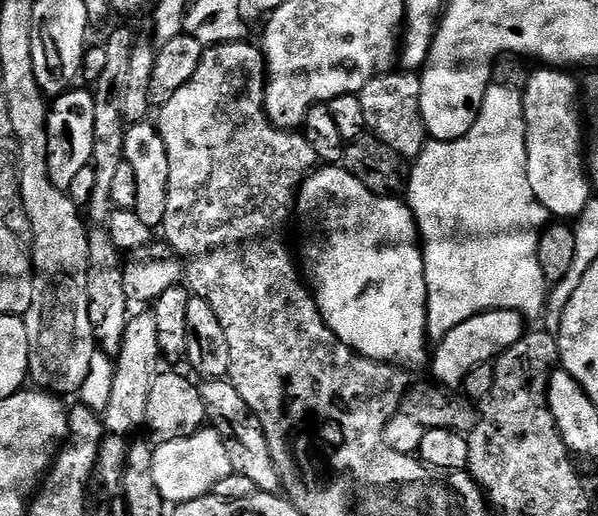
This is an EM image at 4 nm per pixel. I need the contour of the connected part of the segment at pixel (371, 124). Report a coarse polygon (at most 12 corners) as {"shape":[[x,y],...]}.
{"shape":[[380,73],[357,94],[397,155],[427,146],[420,74]]}

